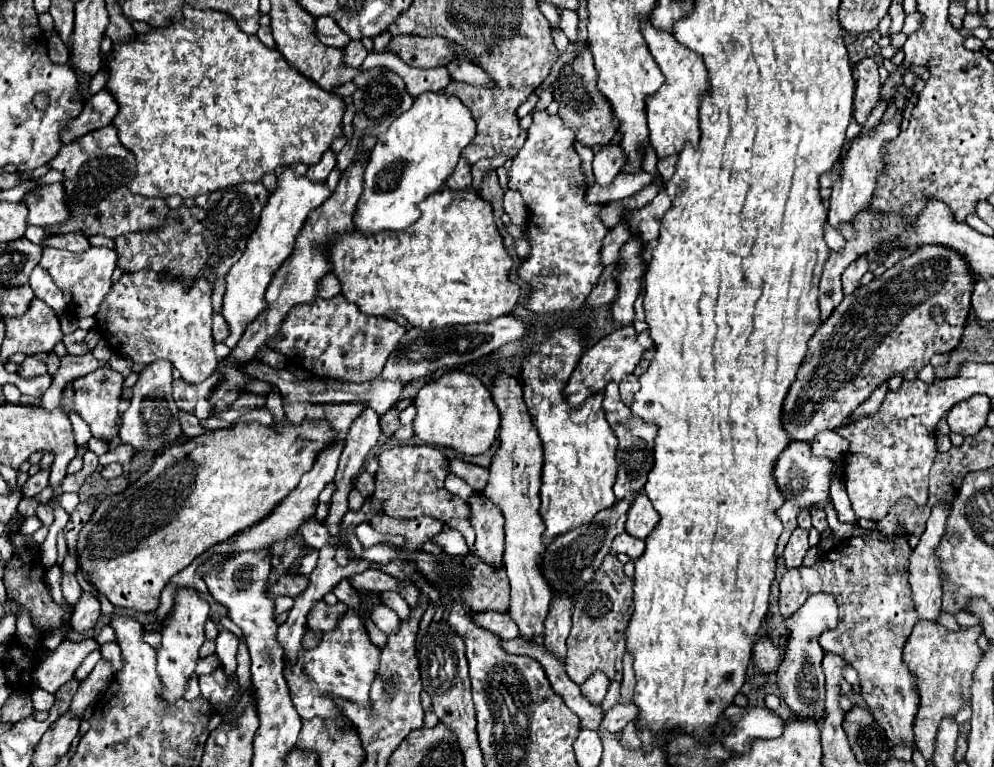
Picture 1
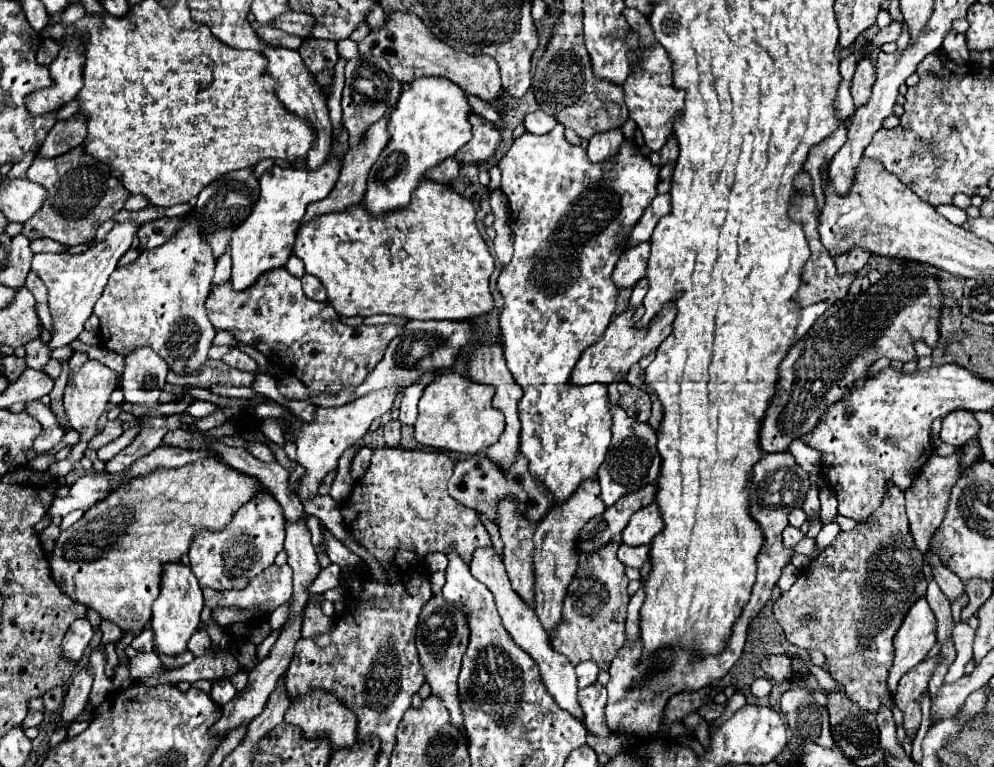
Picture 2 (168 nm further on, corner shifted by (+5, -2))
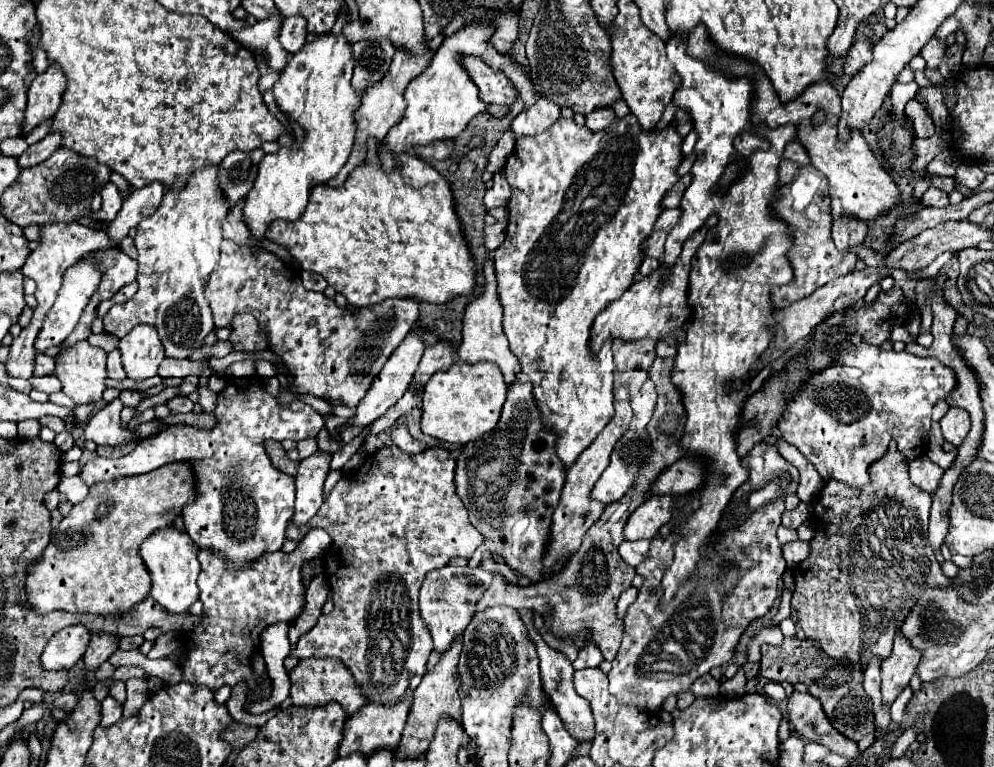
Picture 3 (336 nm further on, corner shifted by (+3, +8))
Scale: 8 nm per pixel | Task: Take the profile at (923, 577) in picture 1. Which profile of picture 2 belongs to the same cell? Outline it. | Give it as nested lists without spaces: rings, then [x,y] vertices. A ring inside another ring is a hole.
[[[925,598],[917,600],[911,606],[899,632],[895,634],[893,644],[895,644],[895,660],[887,678],[891,694],[895,694],[901,676],[907,674],[911,668],[915,668],[915,664],[923,662],[927,652],[935,644],[935,616]]]

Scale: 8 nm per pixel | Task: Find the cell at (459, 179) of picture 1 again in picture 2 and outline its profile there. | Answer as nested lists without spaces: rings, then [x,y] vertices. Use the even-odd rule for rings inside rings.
[[[447,158],[443,160],[443,164],[431,168],[431,172],[427,172],[427,178],[441,184],[449,184],[453,178],[457,178],[457,174],[459,174],[459,162],[455,158]]]

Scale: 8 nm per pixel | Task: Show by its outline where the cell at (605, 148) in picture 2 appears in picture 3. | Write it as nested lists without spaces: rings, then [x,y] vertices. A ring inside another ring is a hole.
[[[605,108],[605,110],[595,110],[593,114],[587,114],[585,118],[587,118],[585,126],[591,132],[601,132],[601,130],[605,130],[615,120],[615,112],[611,108]]]

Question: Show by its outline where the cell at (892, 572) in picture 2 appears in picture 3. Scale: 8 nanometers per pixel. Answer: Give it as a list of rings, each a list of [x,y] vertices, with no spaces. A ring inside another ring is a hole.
[[[891,442],[887,454],[883,458],[877,460],[877,464],[873,464],[871,470],[871,478],[873,482],[869,486],[863,486],[861,490],[853,490],[841,482],[827,482],[823,488],[823,494],[819,496],[819,502],[825,504],[827,512],[821,518],[813,518],[811,526],[815,530],[815,536],[811,540],[811,554],[807,560],[803,560],[795,570],[795,590],[793,590],[793,600],[791,600],[791,610],[797,614],[799,618],[799,626],[805,632],[807,638],[815,638],[821,648],[833,656],[833,658],[841,658],[841,656],[879,656],[881,660],[885,660],[891,654],[891,646],[893,646],[893,636],[901,630],[901,624],[905,622],[905,618],[909,616],[911,608],[917,604],[917,600],[923,596],[923,592],[927,588],[939,588],[939,586],[951,586],[951,578],[947,578],[941,570],[941,564],[935,558],[933,548],[929,546],[929,540],[925,538],[925,530],[927,530],[927,520],[929,520],[929,508],[931,508],[931,498],[929,492],[923,492],[921,488],[917,488],[907,474],[907,462],[905,458],[901,458],[901,452],[897,450],[895,442]]]

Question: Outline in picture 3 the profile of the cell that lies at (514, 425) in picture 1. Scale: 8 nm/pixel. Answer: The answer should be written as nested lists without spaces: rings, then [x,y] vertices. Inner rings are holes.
[[[485,262],[483,274],[485,274],[487,286],[485,286],[483,296],[477,298],[475,302],[471,302],[465,308],[465,316],[463,316],[463,342],[461,342],[461,348],[459,348],[457,354],[459,354],[459,358],[463,362],[469,362],[469,364],[473,364],[477,360],[489,360],[489,362],[497,364],[501,368],[501,374],[505,376],[505,382],[513,384],[515,376],[519,374],[519,362],[511,354],[509,342],[507,342],[507,338],[503,334],[503,328],[501,328],[503,310],[501,310],[501,304],[499,304],[499,298],[497,298],[497,280],[495,280],[493,262]]]

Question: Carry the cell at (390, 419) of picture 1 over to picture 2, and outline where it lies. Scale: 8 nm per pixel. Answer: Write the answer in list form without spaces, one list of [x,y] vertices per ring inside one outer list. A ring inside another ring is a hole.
[[[391,420],[383,426],[383,438],[385,438],[385,444],[387,446],[393,446],[397,448],[399,442],[401,442],[401,426],[399,426],[399,420]]]

